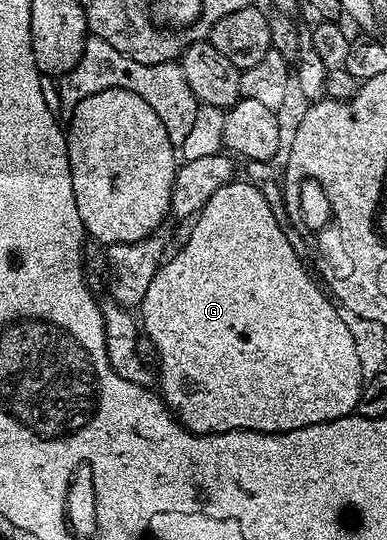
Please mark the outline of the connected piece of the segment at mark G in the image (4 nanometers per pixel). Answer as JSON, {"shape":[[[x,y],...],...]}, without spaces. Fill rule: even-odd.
{"shape":[[[236,178],[231,183],[221,186],[221,190],[217,190],[217,194],[213,194],[213,198],[205,202],[203,211],[198,213],[195,222],[191,233],[187,236],[187,241],[180,246],[179,253],[172,260],[171,257],[164,259],[153,274],[153,282],[149,282],[149,290],[137,309],[141,317],[142,331],[153,340],[153,344],[159,351],[158,391],[166,401],[167,407],[175,413],[179,423],[190,432],[199,435],[236,431],[279,433],[352,415],[360,400],[360,390],[365,383],[355,342],[332,297],[324,291],[316,277],[315,281],[307,273],[308,265],[293,252],[293,247],[289,246],[289,241],[285,238],[286,231],[277,226],[277,221],[273,218],[272,211],[269,210],[269,205],[260,191],[246,179]]]}

